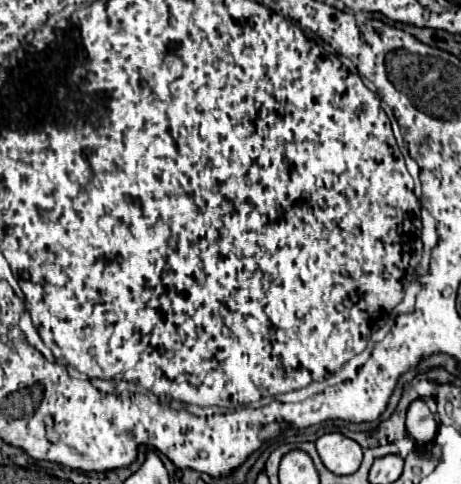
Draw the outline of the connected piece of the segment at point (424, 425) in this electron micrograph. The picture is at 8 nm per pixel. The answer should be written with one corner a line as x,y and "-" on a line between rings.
416,399
410,403
408,413
406,413
406,429
414,437
418,445
426,445
436,437
436,421
434,413
428,409
424,399

